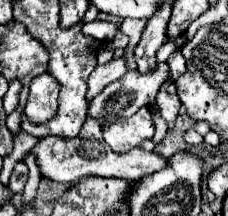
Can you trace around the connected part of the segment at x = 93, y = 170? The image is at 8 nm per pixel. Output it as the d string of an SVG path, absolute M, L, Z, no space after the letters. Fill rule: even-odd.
M88 118L74 138L42 138L32 152L38 158L38 166L44 178L54 182L78 182L80 178L98 176L98 178L124 178L124 180L138 180L146 174L158 172L166 166L166 160L154 152L146 152L142 148L134 148L126 154L116 154L108 148L108 144L102 138L102 128L96 124L96 120Z

